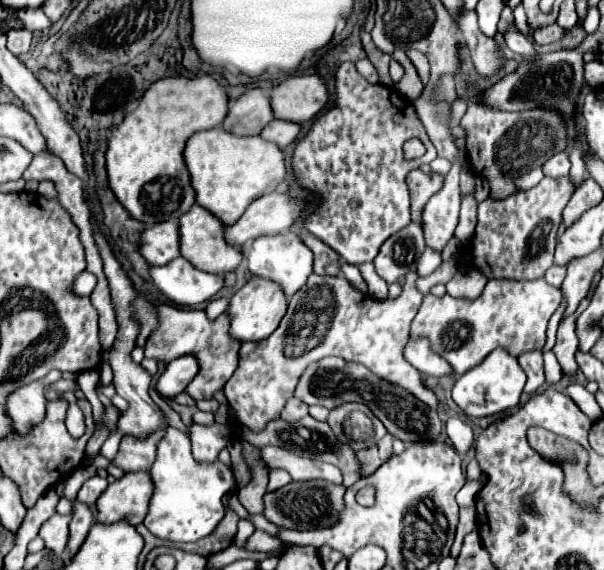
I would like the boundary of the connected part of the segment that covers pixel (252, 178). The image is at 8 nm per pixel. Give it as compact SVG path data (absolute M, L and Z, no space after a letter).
M221 128L197 132L185 146L185 160L197 190L197 204L231 226L259 196L273 192L287 174L285 154L263 136L235 136Z

